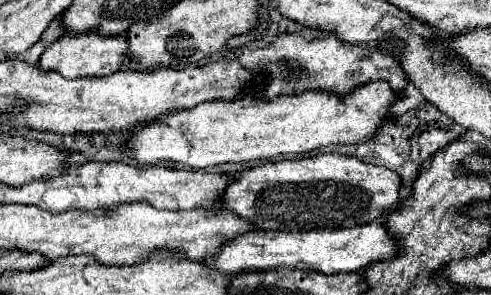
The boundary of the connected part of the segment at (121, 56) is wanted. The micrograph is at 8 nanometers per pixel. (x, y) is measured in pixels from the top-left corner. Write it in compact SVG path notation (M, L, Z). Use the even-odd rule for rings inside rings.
M95 30L83 32L83 34L63 34L59 40L55 40L39 60L39 66L43 70L55 70L67 78L83 78L83 76L107 76L117 70L121 70L129 56L127 56L127 34L117 36L101 36Z

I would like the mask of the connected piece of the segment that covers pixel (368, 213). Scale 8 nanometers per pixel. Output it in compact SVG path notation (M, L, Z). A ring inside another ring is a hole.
M341 156L341 162L269 162L239 174L225 190L223 208L255 222L261 230L337 230L367 224L391 214L401 204L401 178L387 168Z

